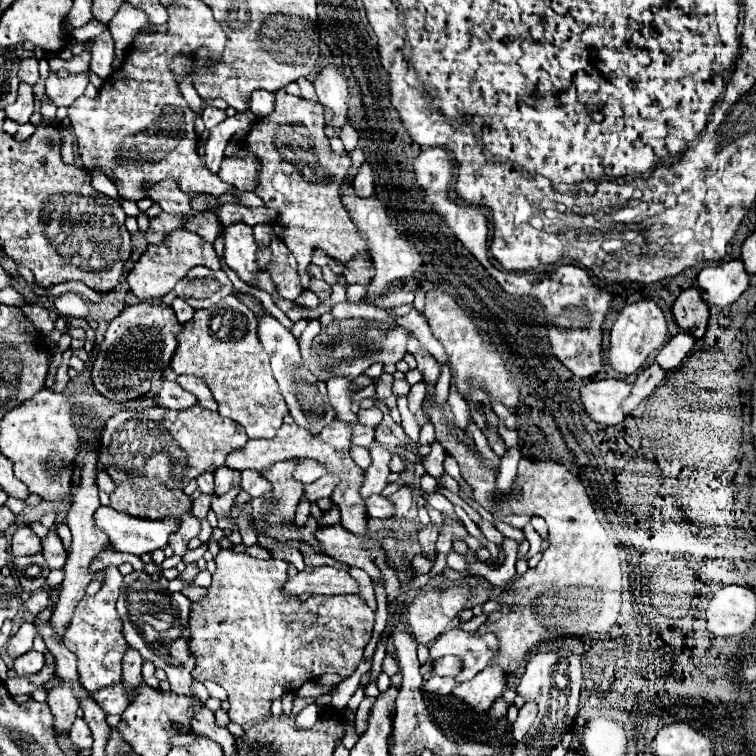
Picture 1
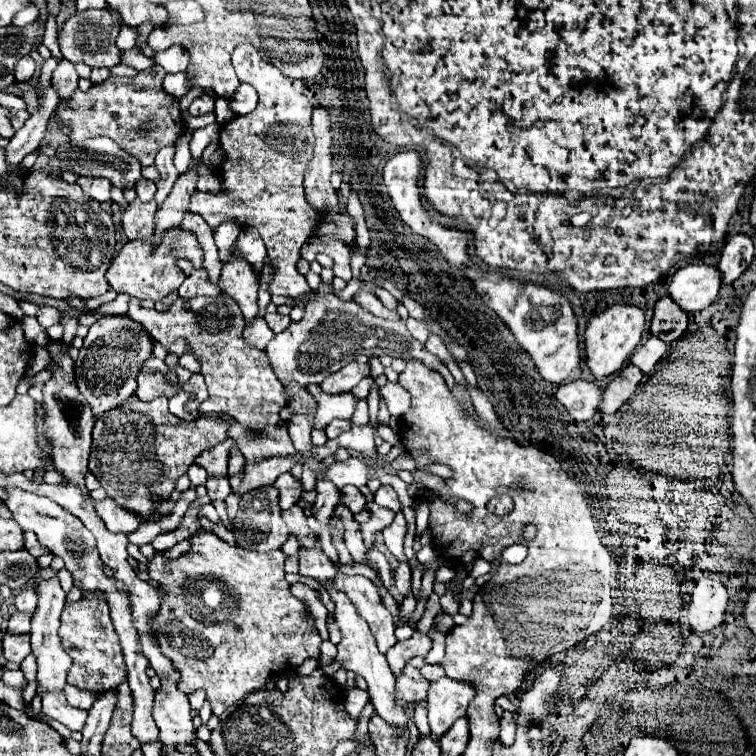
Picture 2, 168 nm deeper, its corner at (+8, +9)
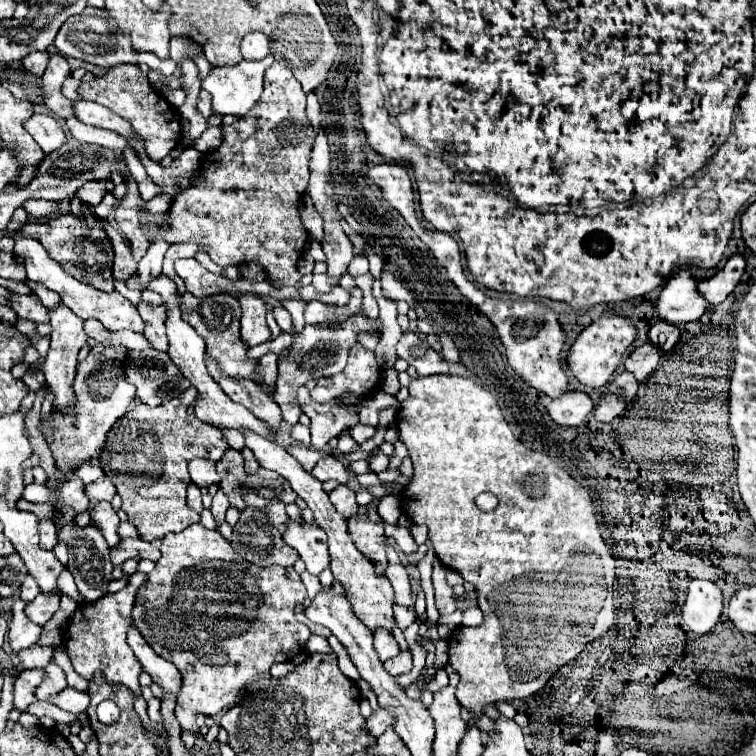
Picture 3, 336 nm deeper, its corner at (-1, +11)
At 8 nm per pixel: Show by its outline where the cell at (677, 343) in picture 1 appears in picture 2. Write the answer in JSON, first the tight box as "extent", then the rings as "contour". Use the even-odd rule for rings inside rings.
{"extent":[630,335,668,373],"contour":[[[652,335],[642,347],[638,347],[634,351],[634,355],[632,355],[630,361],[634,365],[638,365],[644,373],[650,373],[654,369],[654,365],[666,355],[666,351],[668,351],[668,345]]]}

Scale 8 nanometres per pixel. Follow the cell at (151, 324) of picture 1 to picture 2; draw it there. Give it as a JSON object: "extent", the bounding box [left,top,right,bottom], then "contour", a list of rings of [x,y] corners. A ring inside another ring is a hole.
{"extent":[76,315,154,417],"contour":[[[108,315],[94,323],[84,337],[80,357],[76,359],[76,383],[80,393],[88,399],[94,417],[122,405],[136,391],[136,377],[140,367],[152,357],[154,339],[144,325],[132,321],[128,315]]]}

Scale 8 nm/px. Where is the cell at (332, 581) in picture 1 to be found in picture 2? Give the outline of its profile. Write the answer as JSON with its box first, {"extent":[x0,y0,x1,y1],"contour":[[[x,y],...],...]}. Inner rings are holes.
{"extent":[332,573,396,653],"contour":[[[338,573],[336,579],[332,579],[332,587],[340,587],[340,591],[344,591],[348,595],[348,599],[352,599],[352,603],[356,605],[358,613],[362,619],[366,619],[378,649],[382,653],[386,653],[390,647],[396,645],[396,635],[394,635],[394,621],[390,611],[384,607],[382,597],[378,595],[378,589],[374,587],[374,583],[362,575],[346,575],[346,573]]]}

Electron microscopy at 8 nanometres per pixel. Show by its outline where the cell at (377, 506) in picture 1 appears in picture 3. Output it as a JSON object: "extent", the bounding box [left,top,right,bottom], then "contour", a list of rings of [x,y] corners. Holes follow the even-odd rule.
{"extent":[329,485,359,519],"contour":[[[339,485],[337,489],[333,489],[329,493],[329,501],[337,509],[337,513],[341,513],[345,519],[353,517],[357,513],[357,507],[359,507],[355,501],[355,493],[347,485]]]}

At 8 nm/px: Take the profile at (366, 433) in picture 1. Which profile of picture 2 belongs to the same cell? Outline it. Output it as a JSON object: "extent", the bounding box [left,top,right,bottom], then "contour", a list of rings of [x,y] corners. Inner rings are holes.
{"extent":[326,419,352,439],"contour":[[[338,419],[338,421],[332,421],[332,423],[326,427],[326,435],[328,435],[328,439],[334,439],[334,437],[338,437],[340,433],[348,431],[350,427],[352,427],[352,421]]]}

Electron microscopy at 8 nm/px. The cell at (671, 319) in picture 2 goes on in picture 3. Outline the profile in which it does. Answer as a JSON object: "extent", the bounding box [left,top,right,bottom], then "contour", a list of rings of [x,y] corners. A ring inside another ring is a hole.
{"extent":[649,321,681,353],"contour":[[[657,321],[651,329],[649,329],[649,341],[653,345],[657,345],[663,353],[671,351],[673,345],[679,341],[681,333],[679,333],[679,327],[675,325],[669,325],[665,321]]]}

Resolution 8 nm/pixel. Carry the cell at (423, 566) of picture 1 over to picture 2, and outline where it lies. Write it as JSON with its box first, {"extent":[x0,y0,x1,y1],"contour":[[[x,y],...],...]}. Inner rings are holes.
{"extent":[394,563,410,595],"contour":[[[398,563],[396,571],[394,571],[394,581],[396,581],[396,589],[400,591],[400,595],[406,595],[410,591],[410,565],[408,563]]]}

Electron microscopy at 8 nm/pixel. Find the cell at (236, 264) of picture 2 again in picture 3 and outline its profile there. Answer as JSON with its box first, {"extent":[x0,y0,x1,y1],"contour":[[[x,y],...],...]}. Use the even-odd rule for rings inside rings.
{"extent":[241,293,271,347],"contour":[[[243,293],[241,299],[241,341],[247,347],[269,341],[271,331],[265,323],[265,303],[255,293]]]}

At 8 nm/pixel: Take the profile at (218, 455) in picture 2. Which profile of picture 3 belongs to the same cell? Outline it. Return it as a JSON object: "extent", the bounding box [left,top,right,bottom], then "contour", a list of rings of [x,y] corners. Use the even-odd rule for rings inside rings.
{"extent":[189,459,219,487],"contour":[[[193,459],[189,463],[189,479],[197,487],[211,487],[219,481],[219,475],[215,471],[215,463],[209,459]]]}

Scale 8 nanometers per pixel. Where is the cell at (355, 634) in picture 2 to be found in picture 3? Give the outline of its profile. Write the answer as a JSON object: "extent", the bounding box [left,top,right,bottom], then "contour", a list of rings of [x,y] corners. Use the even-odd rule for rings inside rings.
{"extent":[283,519,331,573],"contour":[[[289,519],[287,531],[283,533],[283,541],[299,553],[309,573],[321,573],[325,567],[331,565],[331,557],[327,553],[327,535],[313,523],[301,525]]]}

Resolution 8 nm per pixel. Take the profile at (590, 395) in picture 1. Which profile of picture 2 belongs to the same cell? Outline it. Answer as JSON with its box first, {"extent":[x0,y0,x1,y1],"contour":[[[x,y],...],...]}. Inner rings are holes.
{"extent":[556,379,604,421],"contour":[[[576,379],[562,383],[556,391],[556,399],[568,409],[574,421],[588,421],[596,413],[600,413],[600,399],[604,395],[604,387],[596,381]]]}

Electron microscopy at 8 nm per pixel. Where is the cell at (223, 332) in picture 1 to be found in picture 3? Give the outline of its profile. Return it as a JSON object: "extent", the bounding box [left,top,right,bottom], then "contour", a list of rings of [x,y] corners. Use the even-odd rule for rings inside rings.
{"extent":[181,293,257,381],"contour":[[[187,293],[187,295],[183,295],[181,309],[183,309],[183,317],[205,339],[207,353],[211,355],[211,359],[217,361],[219,369],[225,375],[249,377],[249,379],[257,381],[257,361],[247,357],[247,347],[243,345],[241,335],[239,335],[239,317],[241,317],[239,301],[235,301],[233,297],[229,297],[225,293],[217,293],[207,299],[195,299],[191,293]]]}

